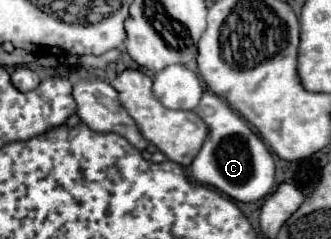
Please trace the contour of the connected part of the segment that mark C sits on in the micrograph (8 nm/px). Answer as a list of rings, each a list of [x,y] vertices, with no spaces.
[[[209,91],[201,97],[201,105],[195,113],[209,127],[209,135],[191,163],[191,177],[201,185],[219,189],[235,201],[251,203],[267,197],[275,185],[275,161],[265,143],[251,131],[249,123],[231,109],[225,99]]]

